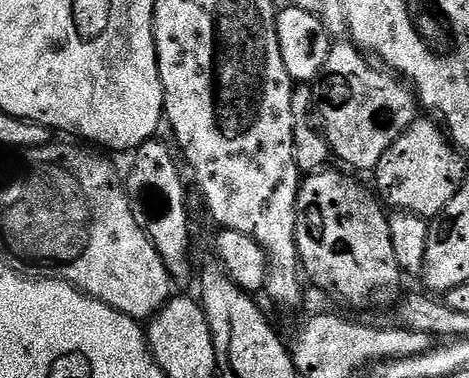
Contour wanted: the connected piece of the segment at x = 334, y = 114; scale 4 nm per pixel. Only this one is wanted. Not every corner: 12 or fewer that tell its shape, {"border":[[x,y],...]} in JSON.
{"border":[[353,43],[320,74],[324,136],[377,170],[416,119],[416,94]]}

